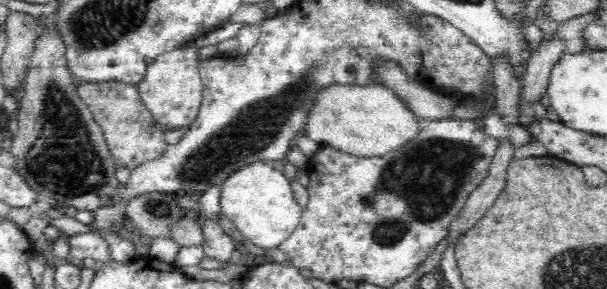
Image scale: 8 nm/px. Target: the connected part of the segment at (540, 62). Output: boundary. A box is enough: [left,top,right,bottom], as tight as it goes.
[521,32,566,105]

